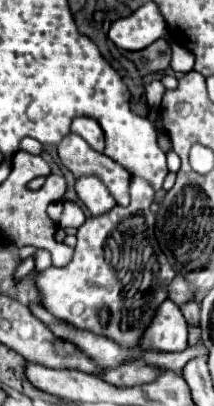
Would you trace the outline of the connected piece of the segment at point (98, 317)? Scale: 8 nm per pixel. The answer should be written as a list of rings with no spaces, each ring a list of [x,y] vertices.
[[[134,176],[130,198],[128,206],[116,204],[106,214],[90,216],[78,228],[78,244],[68,266],[50,266],[36,276],[48,312],[126,348],[140,344],[158,306],[166,300],[168,284],[176,276],[154,236],[154,212],[150,210],[154,188],[144,178]]]

